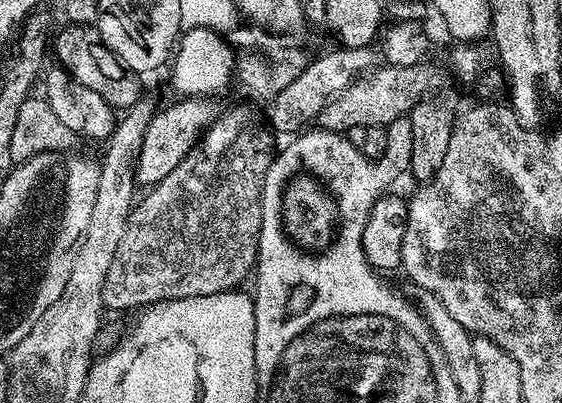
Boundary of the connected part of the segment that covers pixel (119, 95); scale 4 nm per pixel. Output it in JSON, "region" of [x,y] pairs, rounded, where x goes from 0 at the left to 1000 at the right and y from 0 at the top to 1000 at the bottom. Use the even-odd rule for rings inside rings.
{"region":[[[121,57],[117,67],[107,79],[103,72],[94,89],[94,139],[105,146],[100,149],[103,166],[116,171],[137,203],[144,203],[144,213],[158,213],[158,223],[180,233],[180,243],[187,243],[198,268],[235,268],[251,246],[249,191],[221,169],[214,149],[192,124],[176,89],[174,67],[130,57]]]}

